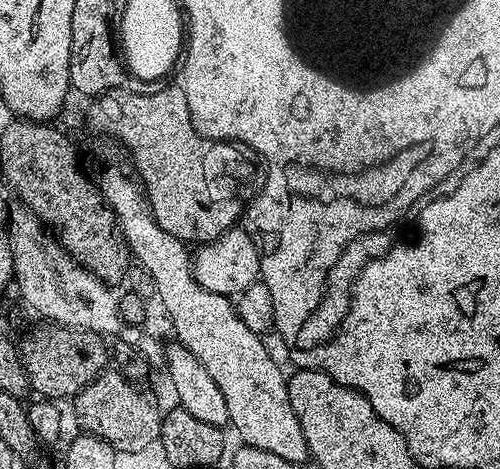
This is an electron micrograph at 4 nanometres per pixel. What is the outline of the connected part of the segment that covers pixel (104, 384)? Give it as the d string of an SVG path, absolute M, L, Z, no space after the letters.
M118 370L103 371L85 389L78 392L74 399L73 411L79 429L86 434L105 440L119 451L128 452L149 443L162 423L162 410L159 411L154 401L141 393L130 380Z

